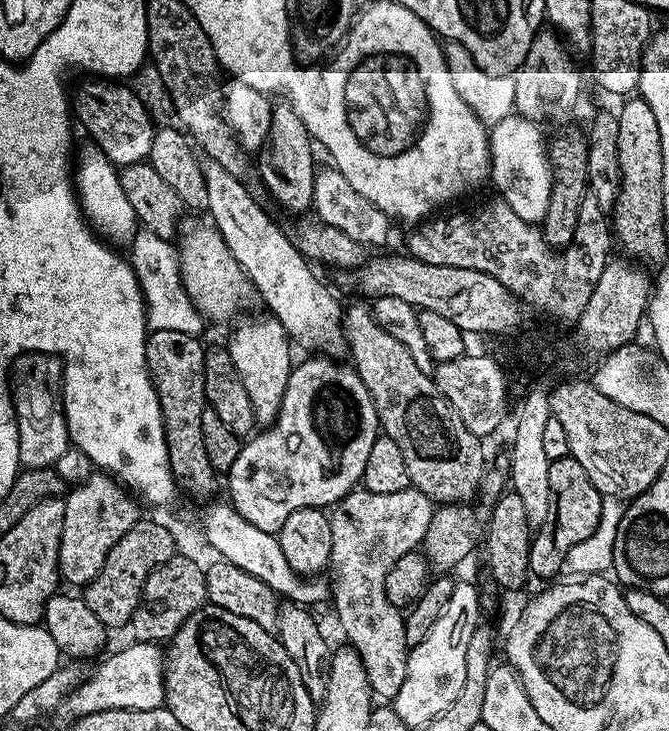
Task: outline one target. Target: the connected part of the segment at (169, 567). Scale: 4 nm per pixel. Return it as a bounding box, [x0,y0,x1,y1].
[131,554,207,644]

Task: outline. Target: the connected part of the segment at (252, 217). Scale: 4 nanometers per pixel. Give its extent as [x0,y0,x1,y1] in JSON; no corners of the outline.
[202,159,346,357]

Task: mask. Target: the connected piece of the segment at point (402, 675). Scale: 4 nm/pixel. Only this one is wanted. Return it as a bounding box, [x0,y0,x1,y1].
[328,487,434,702]

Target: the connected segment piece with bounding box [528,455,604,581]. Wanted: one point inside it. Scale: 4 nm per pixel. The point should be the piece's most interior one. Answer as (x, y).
(575, 507)

